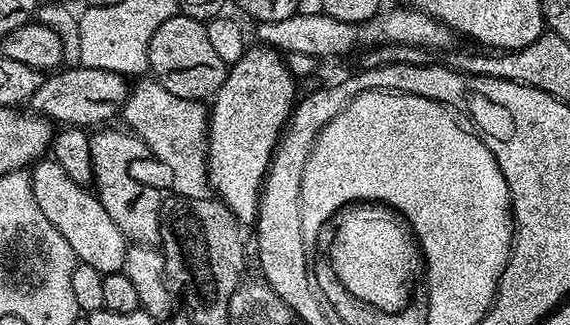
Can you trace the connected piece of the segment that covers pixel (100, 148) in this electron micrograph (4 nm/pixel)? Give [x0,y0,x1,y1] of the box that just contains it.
[89,127,163,246]

